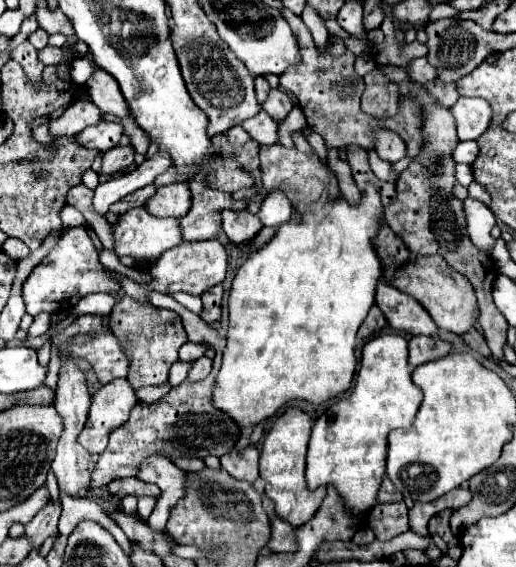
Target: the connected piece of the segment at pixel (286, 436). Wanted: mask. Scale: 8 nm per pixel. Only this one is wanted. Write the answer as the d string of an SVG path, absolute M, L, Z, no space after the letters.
M291 407L275 421L261 449L259 473L261 479L265 481L265 495L273 501L275 513L281 519L287 519L287 523L291 523L291 527L295 529L307 523L325 499L325 487L319 487L317 491L309 491L305 483L305 455L307 455L309 435L311 435L309 415L297 407Z

